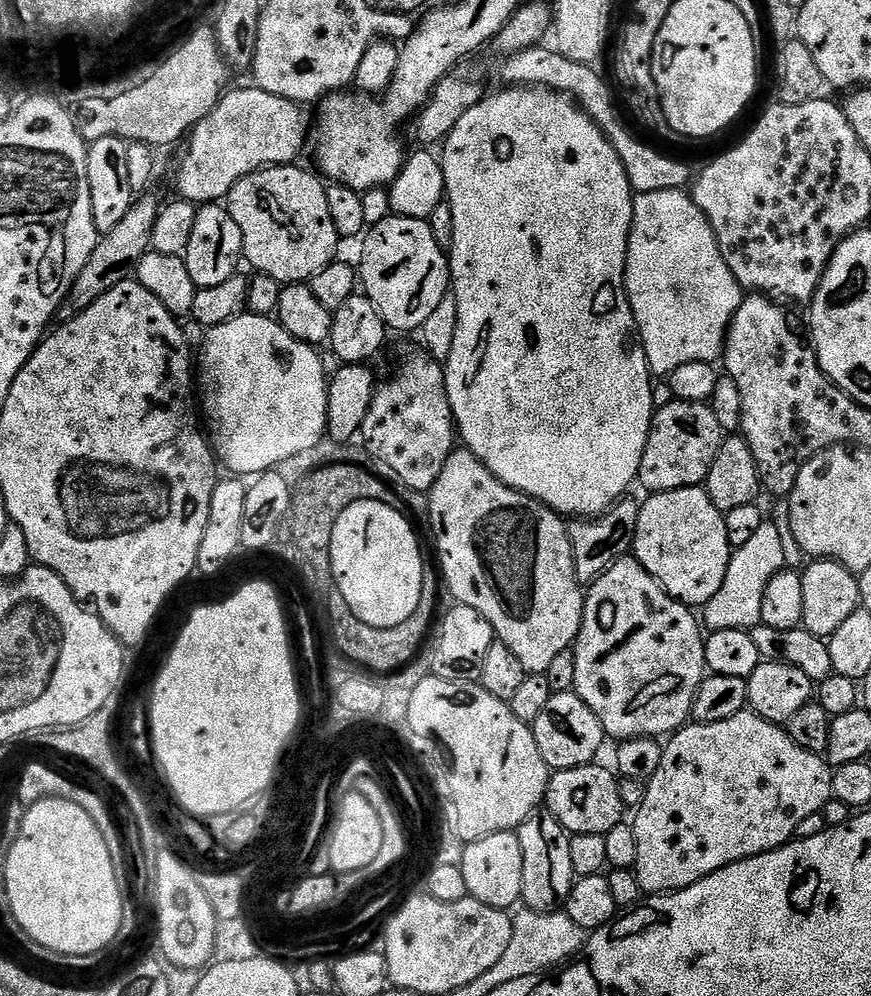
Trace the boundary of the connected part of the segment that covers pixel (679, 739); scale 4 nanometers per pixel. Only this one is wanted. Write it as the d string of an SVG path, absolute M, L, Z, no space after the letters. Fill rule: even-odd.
M751 710L739 712L730 718L722 718L722 722L689 723L664 744L664 753L662 754L662 763L658 765L658 774L654 774L654 778L647 781L642 806L635 809L634 812L636 820L634 819L632 829L634 830L634 838L638 842L638 858L634 871L640 883L641 893L678 892L686 886L694 886L694 882L698 882L734 862L742 862L746 858L754 858L758 854L766 854L770 850L781 848L795 837L798 825L805 818L810 818L810 814L815 812L823 812L826 802L833 799L832 774L833 769L824 756L814 754L810 750L802 750L802 746L798 746L798 742L794 742L794 738L790 738L790 734L781 725L772 724Z

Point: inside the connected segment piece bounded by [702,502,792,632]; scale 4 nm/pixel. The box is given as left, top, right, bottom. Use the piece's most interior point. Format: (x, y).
(738, 605)

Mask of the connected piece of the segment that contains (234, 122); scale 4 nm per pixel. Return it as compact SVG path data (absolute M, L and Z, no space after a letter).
M255 86L234 88L225 91L214 110L196 124L186 140L188 149L176 172L176 188L183 199L191 200L197 206L223 201L242 177L258 172L265 166L296 164L304 152L304 143L310 140L310 116L304 113L307 112L305 105L278 98L278 94L270 94Z

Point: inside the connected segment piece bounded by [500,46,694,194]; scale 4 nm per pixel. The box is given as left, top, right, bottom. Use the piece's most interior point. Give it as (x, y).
(648, 170)

